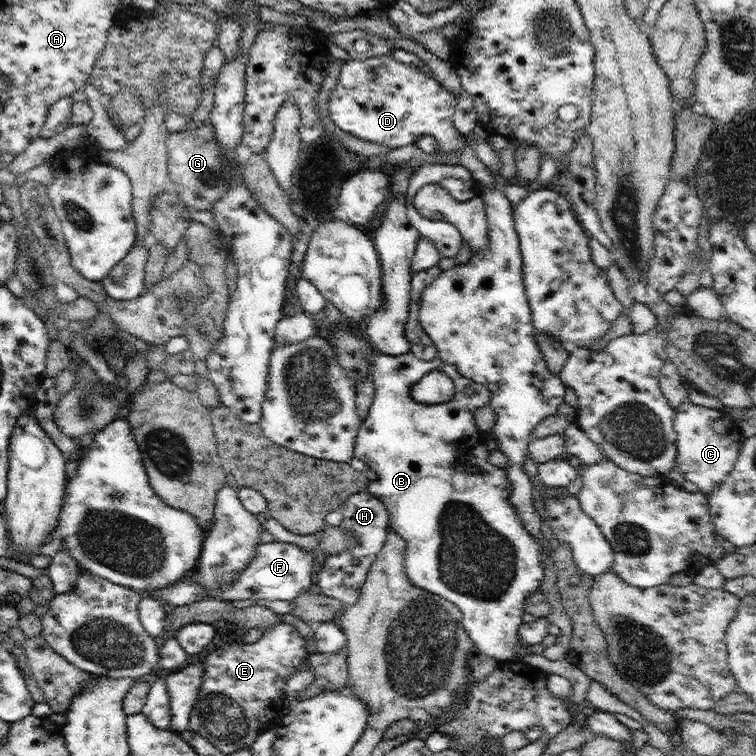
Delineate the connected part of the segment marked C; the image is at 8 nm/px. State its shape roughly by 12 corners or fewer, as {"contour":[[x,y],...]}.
{"contour":[[676,410],[676,469],[706,494],[744,437],[723,410]]}

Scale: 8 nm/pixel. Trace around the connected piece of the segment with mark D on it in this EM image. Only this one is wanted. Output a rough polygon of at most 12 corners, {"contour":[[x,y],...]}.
{"contour":[[390,54],[343,62],[336,126],[454,164],[457,98]]}

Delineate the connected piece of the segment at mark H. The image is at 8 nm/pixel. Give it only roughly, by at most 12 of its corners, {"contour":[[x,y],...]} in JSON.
{"contour":[[366,490],[342,504],[354,538],[313,581],[350,606],[386,542],[390,512]]}

